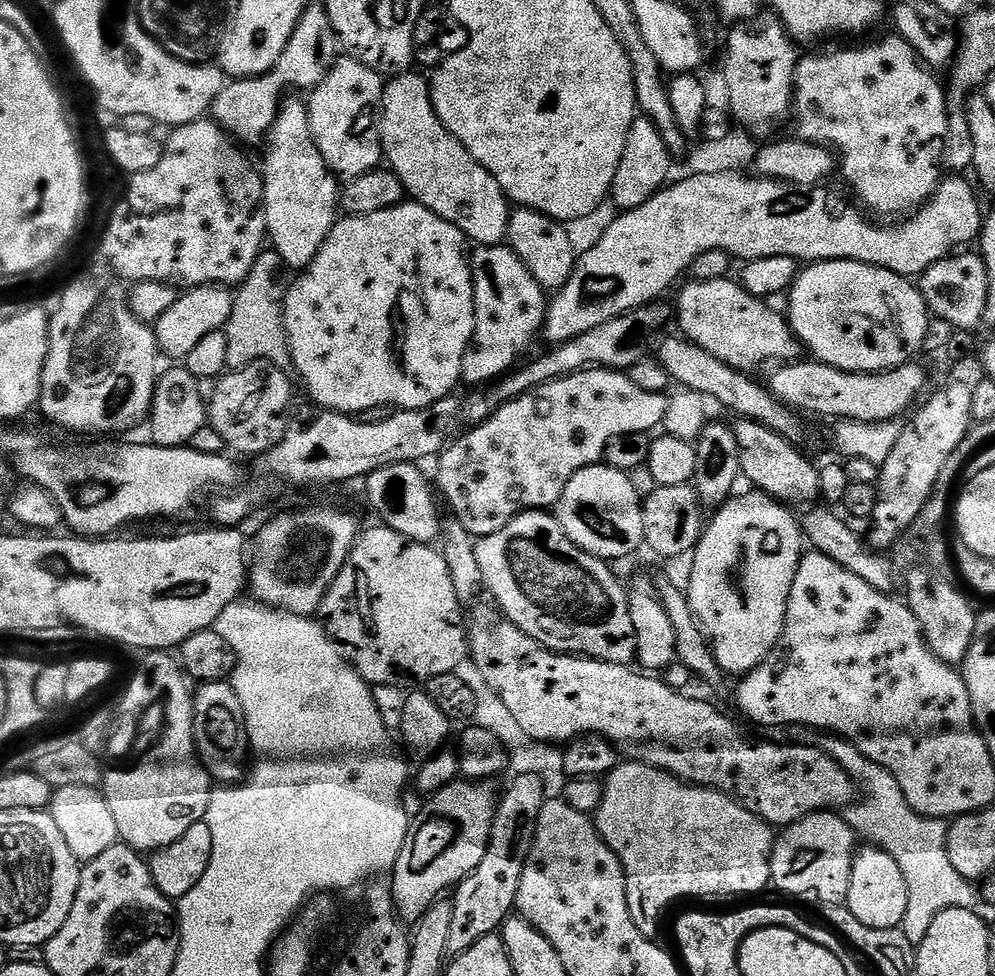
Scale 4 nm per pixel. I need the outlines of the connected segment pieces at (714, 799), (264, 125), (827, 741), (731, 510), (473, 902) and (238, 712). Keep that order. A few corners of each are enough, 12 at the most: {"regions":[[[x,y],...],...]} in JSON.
{"regions":[[[635,762],[596,829],[630,918],[657,934],[683,896],[752,896],[773,825]],[[309,3],[262,76],[225,83],[211,115],[237,141],[261,143],[283,88],[315,88],[340,43]],[[811,728],[868,797],[842,815],[906,878],[906,938],[934,918],[975,909],[978,888],[954,870],[948,824],[908,805],[894,774]],[[759,490],[715,509],[686,587],[712,657],[753,672],[806,548]],[[517,775],[496,805],[486,858],[451,893],[446,950],[513,915],[546,795]],[[231,683],[192,697],[196,752],[217,785],[245,779],[250,745]]]}

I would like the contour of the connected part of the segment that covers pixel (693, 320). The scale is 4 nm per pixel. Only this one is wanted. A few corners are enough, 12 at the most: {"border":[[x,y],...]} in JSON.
{"border":[[735,279],[688,282],[674,320],[740,372],[789,359],[787,319]]}

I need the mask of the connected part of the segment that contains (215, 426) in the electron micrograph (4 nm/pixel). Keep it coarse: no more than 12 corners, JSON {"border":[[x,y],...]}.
{"border":[[256,358],[206,404],[225,449],[260,458],[290,427],[292,384]]}

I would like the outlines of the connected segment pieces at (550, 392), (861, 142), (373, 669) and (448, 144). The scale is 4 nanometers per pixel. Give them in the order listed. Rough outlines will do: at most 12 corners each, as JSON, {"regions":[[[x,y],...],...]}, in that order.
{"regions":[[[586,368],[457,435],[435,487],[472,537],[551,509],[665,393]],[[899,34],[796,66],[795,135],[873,217],[942,179],[945,85]],[[359,533],[319,619],[367,684],[469,655],[443,551]],[[427,79],[384,85],[380,144],[415,203],[473,245],[510,201],[442,126]]]}

